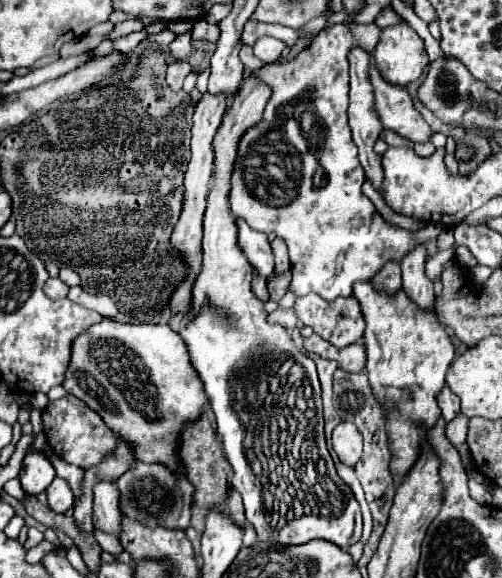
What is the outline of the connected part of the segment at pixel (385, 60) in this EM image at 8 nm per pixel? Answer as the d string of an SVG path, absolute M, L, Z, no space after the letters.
M406 23L382 29L380 41L372 55L380 75L392 85L416 81L422 69L428 65L424 41Z

